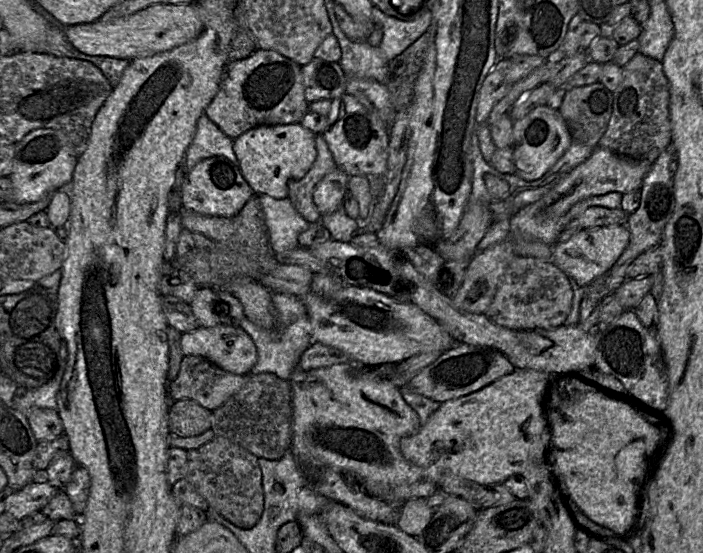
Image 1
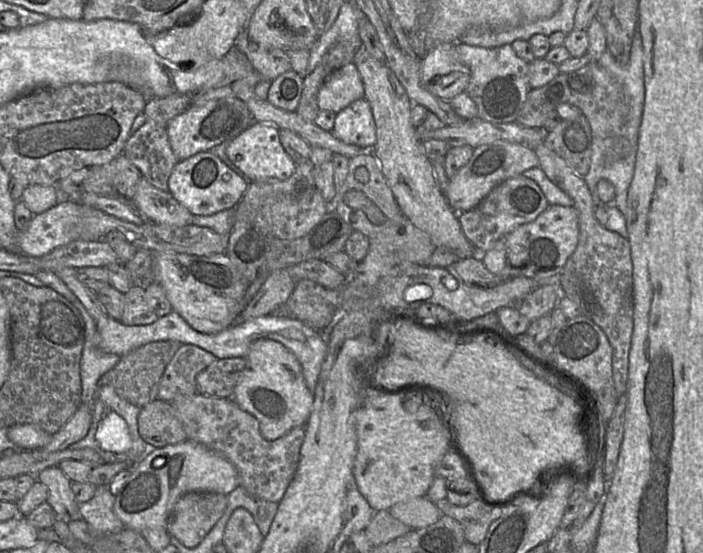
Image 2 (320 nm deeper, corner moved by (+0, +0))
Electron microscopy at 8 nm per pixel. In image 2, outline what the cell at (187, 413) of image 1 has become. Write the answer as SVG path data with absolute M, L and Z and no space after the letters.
M158 398L141 407L138 432L146 443L155 448L178 444L187 439L173 405Z

